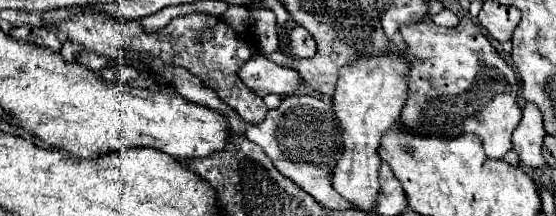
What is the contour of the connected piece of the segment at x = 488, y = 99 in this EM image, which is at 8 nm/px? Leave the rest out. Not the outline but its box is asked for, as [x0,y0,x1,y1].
[398,17,522,159]

